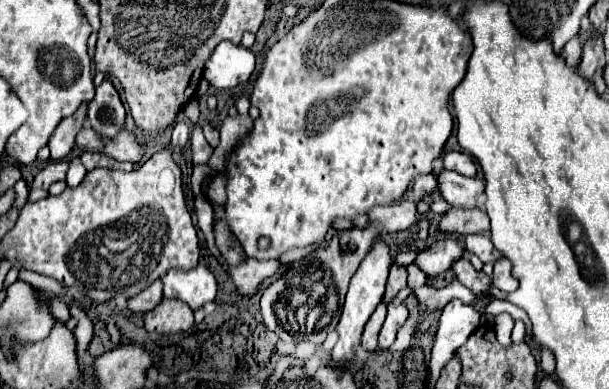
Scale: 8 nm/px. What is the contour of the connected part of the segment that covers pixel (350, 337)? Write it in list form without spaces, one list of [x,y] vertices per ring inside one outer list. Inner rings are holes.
[[[376,240],[372,250],[368,252],[368,256],[362,260],[360,268],[352,276],[350,290],[346,294],[346,302],[344,302],[344,308],[342,308],[342,318],[338,322],[338,342],[332,348],[332,360],[338,366],[348,366],[354,360],[356,348],[360,346],[360,336],[362,336],[364,324],[368,322],[368,318],[374,312],[374,308],[382,302],[390,264],[392,264],[392,260],[390,260],[390,254],[388,254],[388,246],[384,242],[380,242],[380,240]]]

